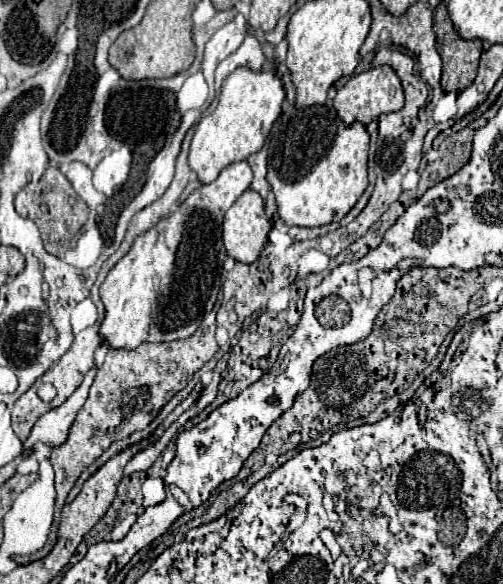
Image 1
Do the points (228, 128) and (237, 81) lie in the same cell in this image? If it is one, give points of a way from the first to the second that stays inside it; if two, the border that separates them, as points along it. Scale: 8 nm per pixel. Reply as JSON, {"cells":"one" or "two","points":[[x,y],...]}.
{"cells":"one","points":[[241,106]]}

